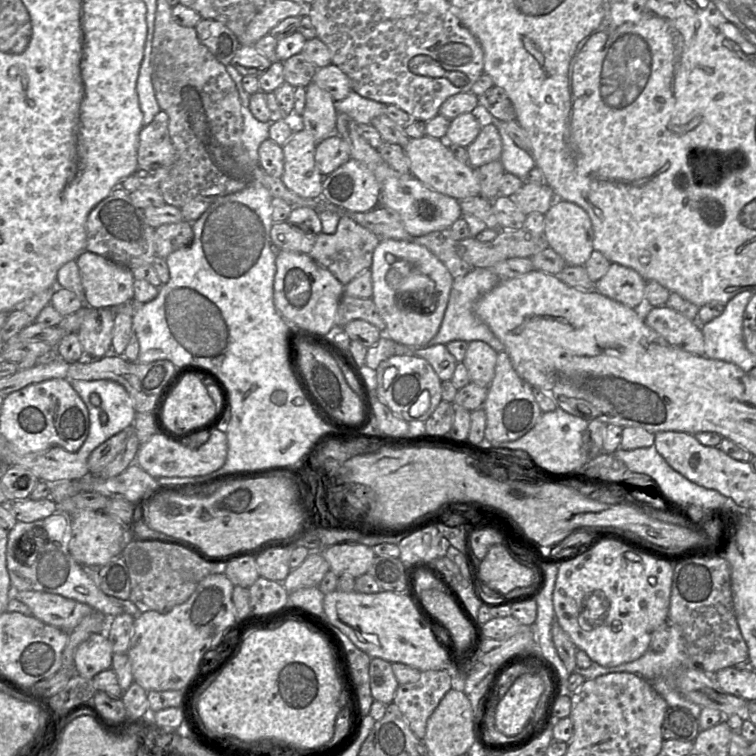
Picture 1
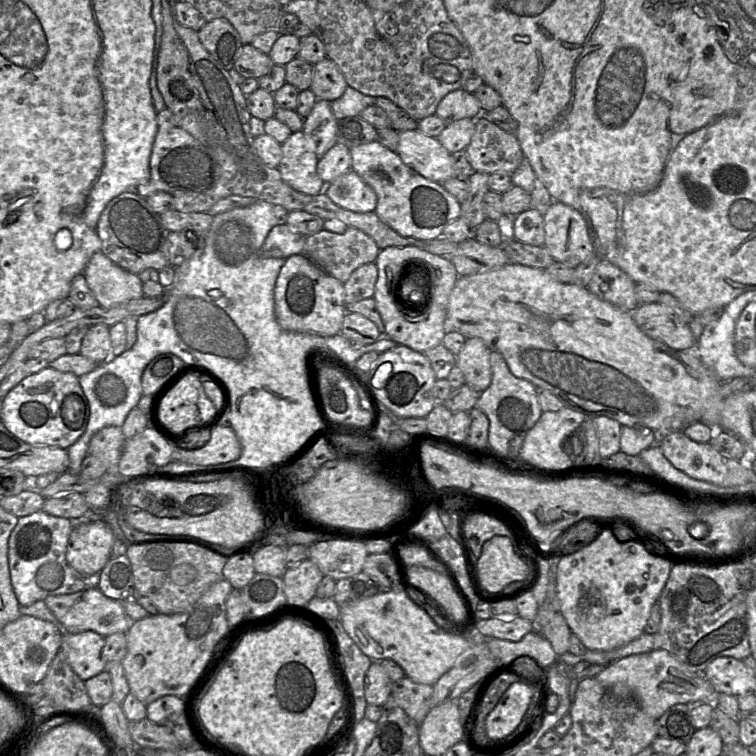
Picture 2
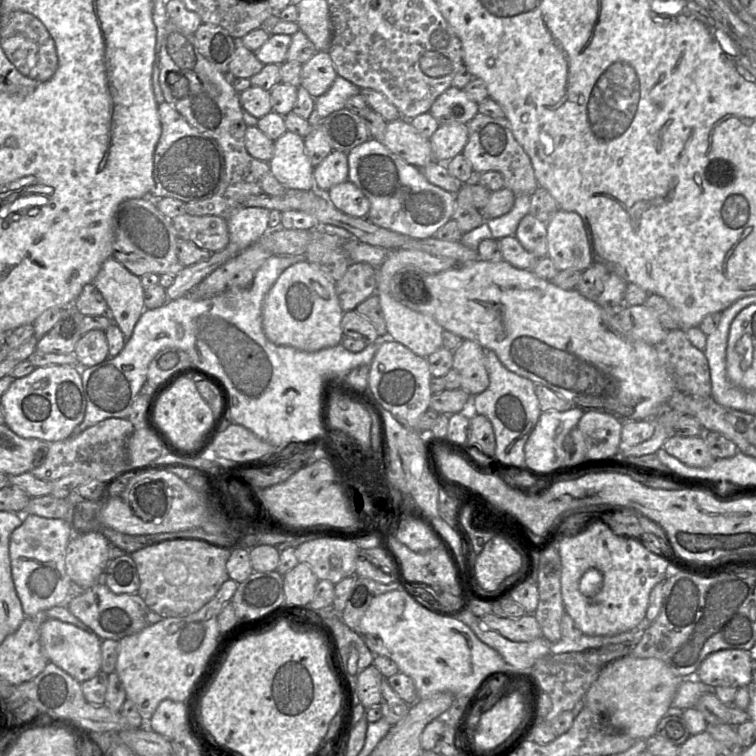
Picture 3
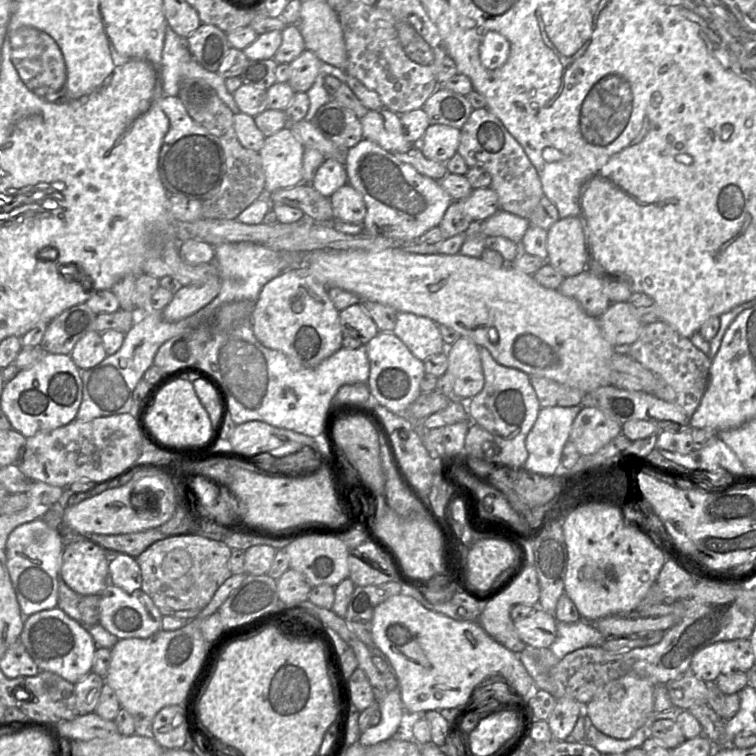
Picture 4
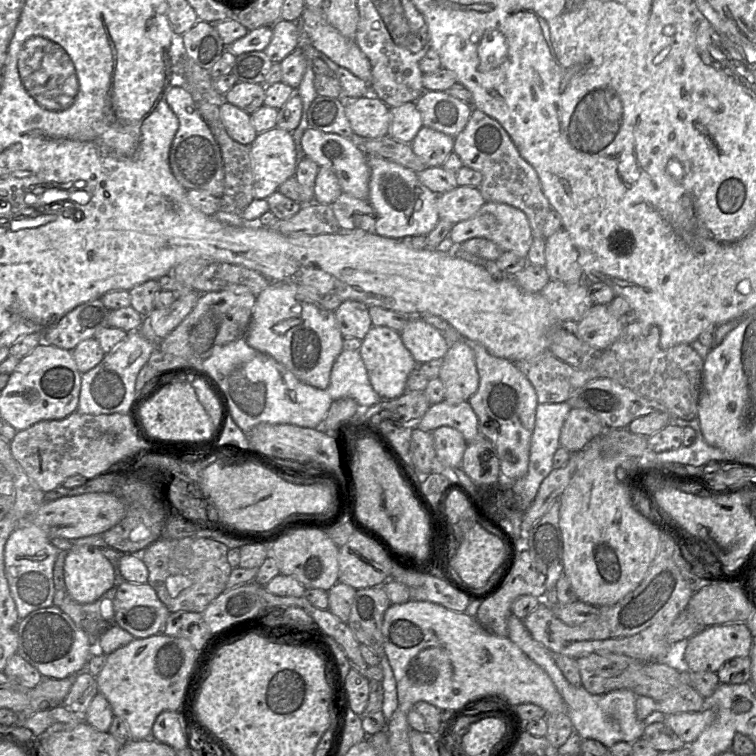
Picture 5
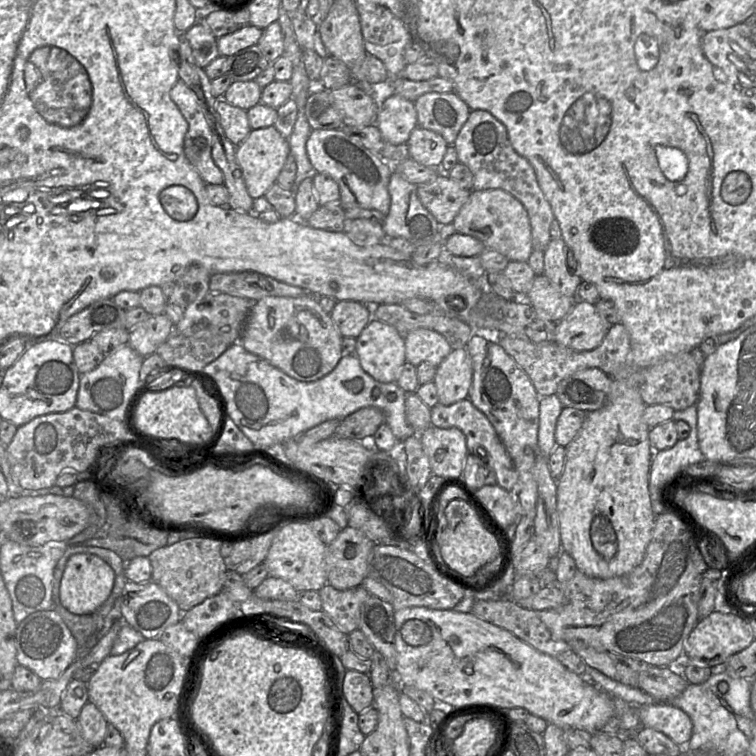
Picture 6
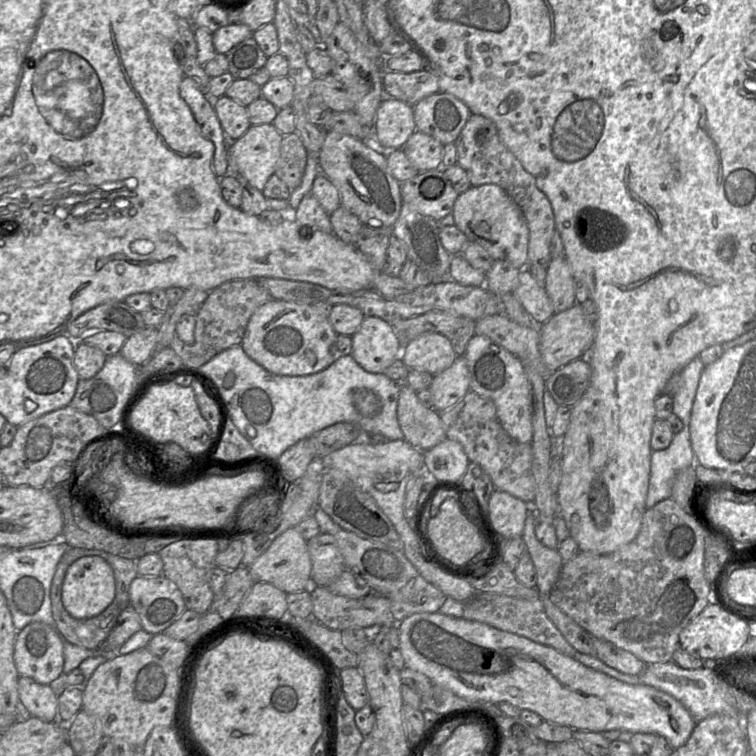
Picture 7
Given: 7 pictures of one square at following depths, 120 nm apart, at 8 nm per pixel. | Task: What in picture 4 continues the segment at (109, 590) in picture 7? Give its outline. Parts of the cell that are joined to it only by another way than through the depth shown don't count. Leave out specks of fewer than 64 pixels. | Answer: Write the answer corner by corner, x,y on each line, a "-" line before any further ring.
87,540
66,546
60,577
74,592
88,596
102,593
109,581
109,554

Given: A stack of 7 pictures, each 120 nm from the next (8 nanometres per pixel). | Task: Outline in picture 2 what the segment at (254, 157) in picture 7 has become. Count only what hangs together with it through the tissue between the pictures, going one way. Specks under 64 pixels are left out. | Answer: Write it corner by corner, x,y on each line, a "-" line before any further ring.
293,132
281,147
283,157
278,166
281,178
293,189
307,195
324,191
327,184
317,173
319,157
304,132

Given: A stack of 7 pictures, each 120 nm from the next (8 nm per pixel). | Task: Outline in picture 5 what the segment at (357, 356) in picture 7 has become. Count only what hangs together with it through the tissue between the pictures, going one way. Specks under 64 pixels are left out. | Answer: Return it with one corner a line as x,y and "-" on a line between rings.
372,326
362,340
359,352
367,369
370,383
382,400
392,400
405,393
407,379
419,364
404,345
400,332
386,326

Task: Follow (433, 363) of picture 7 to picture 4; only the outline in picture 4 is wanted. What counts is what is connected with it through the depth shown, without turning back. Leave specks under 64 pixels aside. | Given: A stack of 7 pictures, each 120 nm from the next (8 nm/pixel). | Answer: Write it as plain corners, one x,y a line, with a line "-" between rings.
398,312
393,333
422,361
447,350
439,325
428,317

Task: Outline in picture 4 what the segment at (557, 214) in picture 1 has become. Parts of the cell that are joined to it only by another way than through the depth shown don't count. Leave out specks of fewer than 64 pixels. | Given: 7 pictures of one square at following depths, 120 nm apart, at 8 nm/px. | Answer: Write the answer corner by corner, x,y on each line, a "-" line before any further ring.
576,217
560,218
547,230
547,260
565,278
587,267
587,250
582,225

